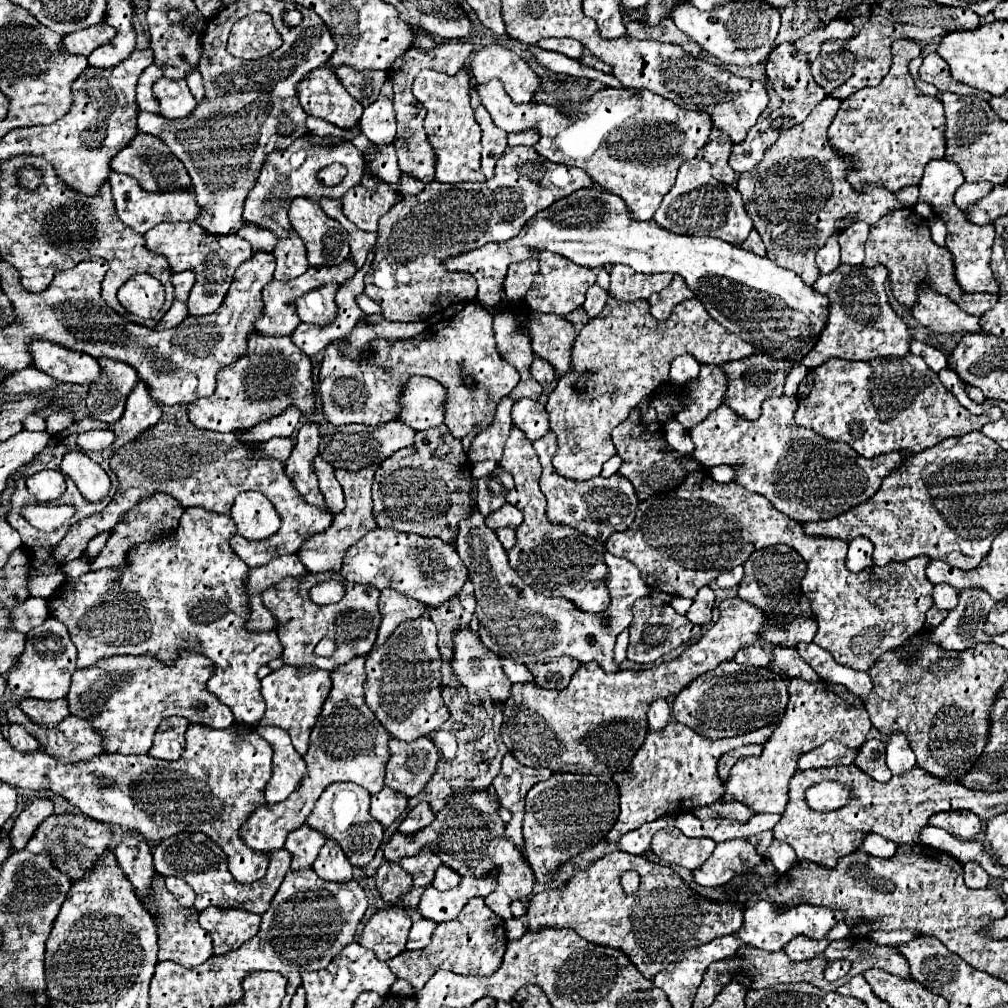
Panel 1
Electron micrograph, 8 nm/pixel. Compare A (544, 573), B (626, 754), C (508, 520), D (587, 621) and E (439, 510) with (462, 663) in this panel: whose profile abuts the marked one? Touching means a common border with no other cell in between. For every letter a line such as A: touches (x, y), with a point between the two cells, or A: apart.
A: apart
B: touches (509, 696)
C: apart
D: touches (486, 646)
E: apart

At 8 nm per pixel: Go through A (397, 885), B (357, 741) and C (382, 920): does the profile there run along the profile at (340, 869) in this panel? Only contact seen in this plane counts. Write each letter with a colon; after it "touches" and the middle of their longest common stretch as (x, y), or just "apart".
A: apart
B: apart
C: apart

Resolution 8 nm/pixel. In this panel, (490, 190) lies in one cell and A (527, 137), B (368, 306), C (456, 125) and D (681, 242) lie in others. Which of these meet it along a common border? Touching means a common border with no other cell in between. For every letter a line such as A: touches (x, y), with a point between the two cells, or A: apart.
A: touches (521, 145)
B: touches (375, 301)
C: touches (459, 182)
D: touches (503, 241)

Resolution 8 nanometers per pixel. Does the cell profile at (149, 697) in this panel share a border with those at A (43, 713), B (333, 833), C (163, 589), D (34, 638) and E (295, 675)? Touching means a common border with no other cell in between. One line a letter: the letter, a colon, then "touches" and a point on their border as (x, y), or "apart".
A: touches (67, 705)
B: apart
C: touches (170, 663)
D: touches (70, 682)
E: apart

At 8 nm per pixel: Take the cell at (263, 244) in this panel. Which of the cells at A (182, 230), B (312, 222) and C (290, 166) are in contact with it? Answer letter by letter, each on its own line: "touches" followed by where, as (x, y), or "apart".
A: touches (246, 240)
B: apart
C: touches (262, 227)

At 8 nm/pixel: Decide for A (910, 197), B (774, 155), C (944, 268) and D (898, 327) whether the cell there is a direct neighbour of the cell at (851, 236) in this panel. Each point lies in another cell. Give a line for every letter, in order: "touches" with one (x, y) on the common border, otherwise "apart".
A: apart
B: touches (855, 222)
C: touches (864, 245)
D: touches (851, 264)

